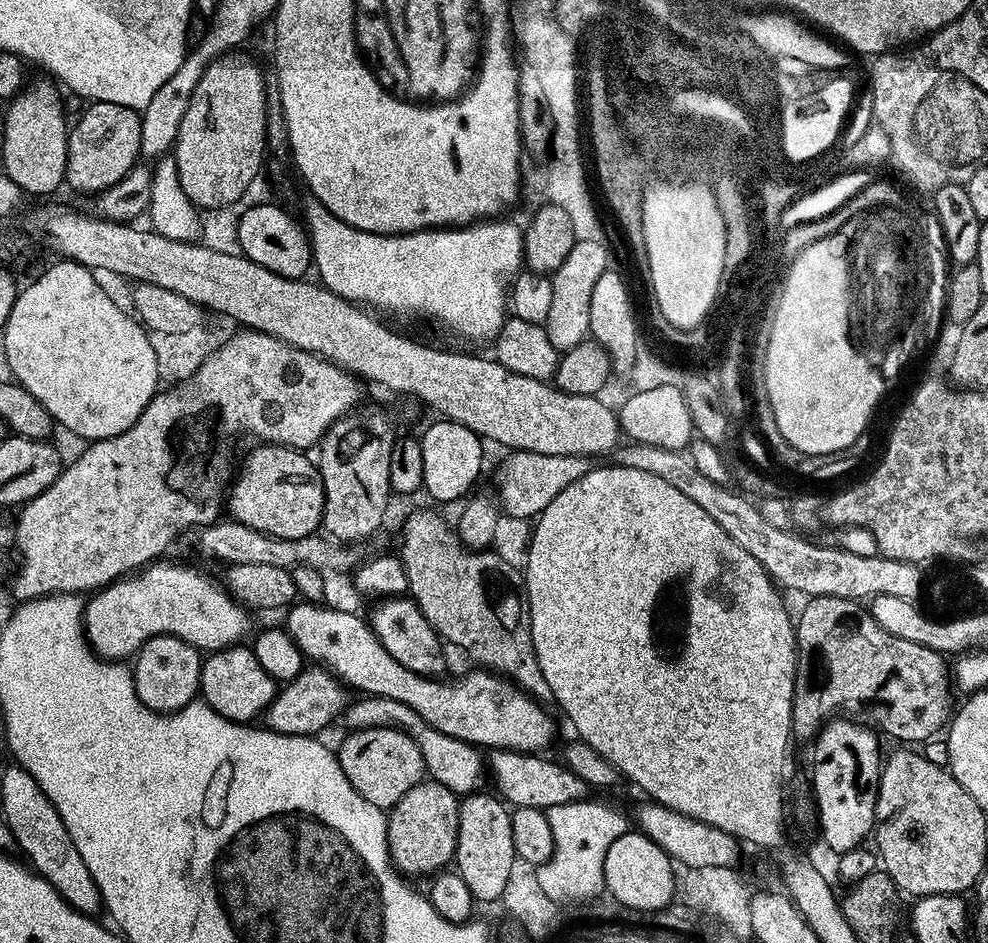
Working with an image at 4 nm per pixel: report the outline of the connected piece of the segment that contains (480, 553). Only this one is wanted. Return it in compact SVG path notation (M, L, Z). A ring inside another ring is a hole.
M420 508L405 518L404 537L400 540L398 555L406 570L411 599L415 600L424 617L447 643L449 640L457 644L461 653L472 648L472 652L476 652L477 665L490 670L492 665L500 664L500 636L532 635L532 625L525 615L526 600L522 595L522 580L518 572L493 550L473 550L461 544L453 525L447 524L438 513Z

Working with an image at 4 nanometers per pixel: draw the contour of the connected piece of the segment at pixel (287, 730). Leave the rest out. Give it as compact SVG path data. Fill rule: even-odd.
M305 666L293 680L287 681L272 699L272 705L266 713L267 727L284 736L315 737L320 734L316 732L322 731L327 724L332 724L339 718L340 711L348 700L347 694L349 695L345 685L327 668Z

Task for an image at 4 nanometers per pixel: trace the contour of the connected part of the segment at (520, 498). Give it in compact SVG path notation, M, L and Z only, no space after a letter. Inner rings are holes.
M512 450L500 464L496 472L495 495L499 499L499 507L505 513L516 518L531 521L566 490L566 486L574 486L578 478L591 472L594 467L593 457L571 456L570 454L538 454L537 452L522 452Z

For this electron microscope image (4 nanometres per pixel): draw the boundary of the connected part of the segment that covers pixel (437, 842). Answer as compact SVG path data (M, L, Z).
M429 778L402 794L400 801L387 813L388 853L392 867L408 878L431 877L447 869L456 854L459 813L458 796Z

